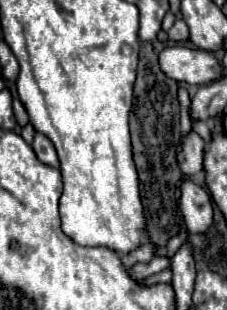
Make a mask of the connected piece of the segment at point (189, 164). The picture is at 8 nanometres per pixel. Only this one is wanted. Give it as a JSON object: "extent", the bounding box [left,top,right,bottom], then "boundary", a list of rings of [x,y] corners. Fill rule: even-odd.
{"extent":[177,130,205,176],"boundary":[[[193,130],[189,134],[185,134],[185,138],[181,142],[181,150],[177,152],[177,162],[179,162],[181,172],[185,176],[193,176],[193,174],[201,172],[203,154],[205,154],[205,140]]]}

